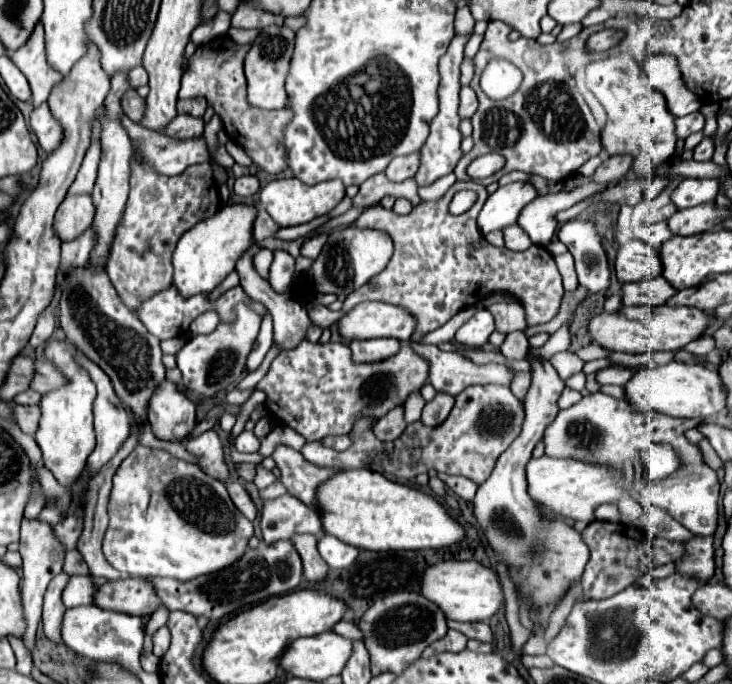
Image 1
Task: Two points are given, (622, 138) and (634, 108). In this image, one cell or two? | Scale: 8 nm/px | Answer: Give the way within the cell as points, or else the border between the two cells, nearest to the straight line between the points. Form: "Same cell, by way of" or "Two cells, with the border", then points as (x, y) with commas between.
Same cell, by way of (624, 123)

